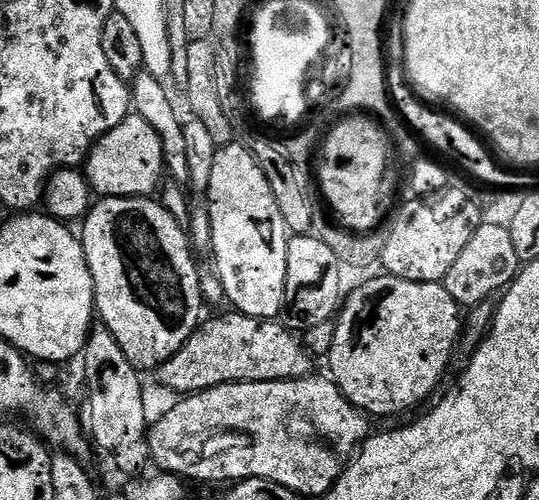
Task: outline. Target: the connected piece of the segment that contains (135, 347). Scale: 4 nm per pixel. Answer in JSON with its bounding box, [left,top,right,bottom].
[81,195,204,368]

